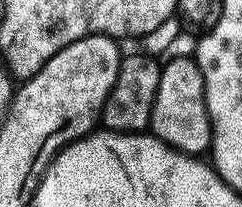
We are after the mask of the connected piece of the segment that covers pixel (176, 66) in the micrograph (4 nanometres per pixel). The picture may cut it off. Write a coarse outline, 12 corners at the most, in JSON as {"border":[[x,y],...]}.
{"border":[[196,59],[163,64],[151,132],[178,152],[210,151]]}

